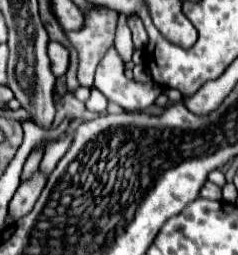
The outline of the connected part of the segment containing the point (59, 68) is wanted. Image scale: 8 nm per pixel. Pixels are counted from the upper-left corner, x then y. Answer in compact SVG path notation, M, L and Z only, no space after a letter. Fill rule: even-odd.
M51 41L49 47L47 47L47 53L49 53L49 59L51 59L53 73L55 73L57 77L59 77L59 75L65 75L67 65L69 65L69 53L67 53L67 49L65 49L61 43Z

